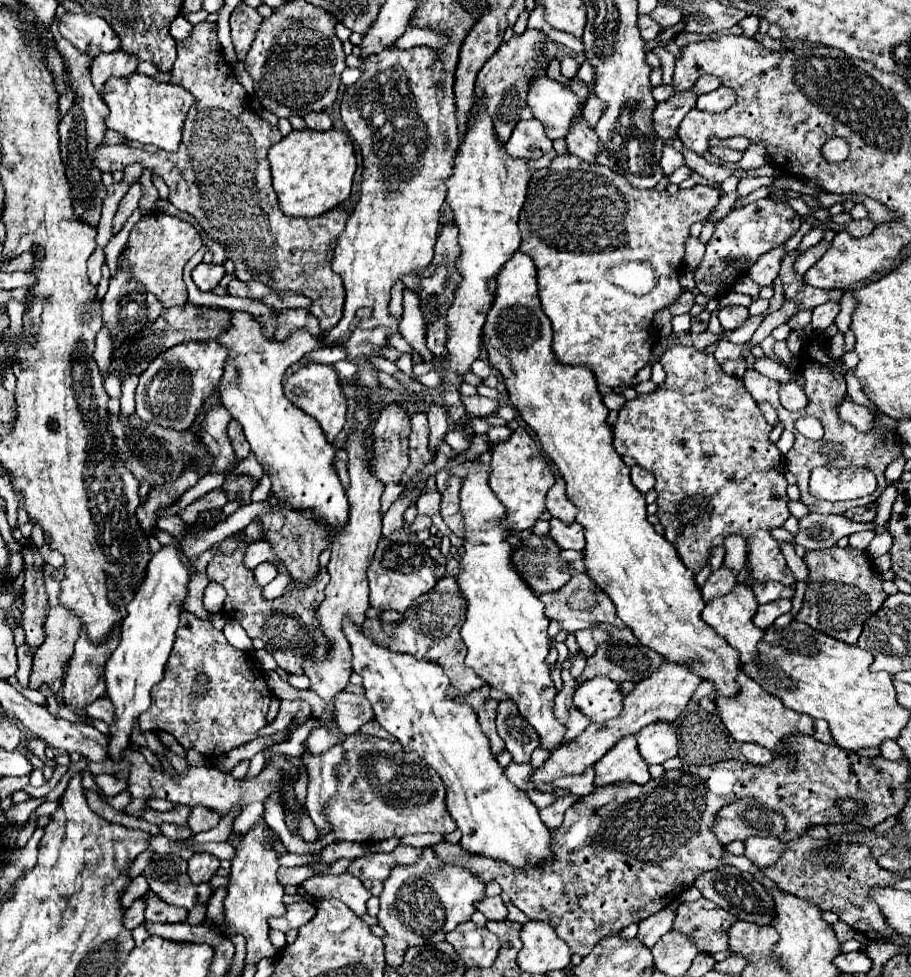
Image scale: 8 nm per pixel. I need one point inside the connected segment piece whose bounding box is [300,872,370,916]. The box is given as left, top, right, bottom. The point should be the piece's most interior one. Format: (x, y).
(343, 887)

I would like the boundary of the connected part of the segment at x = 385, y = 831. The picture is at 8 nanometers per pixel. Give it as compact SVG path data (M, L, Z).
M356 732L342 742L346 756L336 768L340 788L326 808L340 842L376 844L386 838L402 838L408 834L434 832L448 834L456 830L456 822L448 816L444 794L446 788L418 754L404 752L400 742L388 742L376 736Z

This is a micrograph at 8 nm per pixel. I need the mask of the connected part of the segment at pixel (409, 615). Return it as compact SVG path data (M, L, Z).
M446 576L446 578L438 580L436 588L432 588L428 594L418 598L418 602L414 602L414 606L406 612L404 622L388 624L378 618L366 618L364 632L368 632L368 636L374 638L374 642L380 642L382 646L388 646L394 652L408 652L408 654L414 654L416 658L438 662L450 678L452 694L454 696L466 694L466 692L472 692L472 690L480 688L482 684L486 684L484 678L480 678L472 668L466 668L466 664L464 664L466 646L462 644L458 632L460 632L460 626L464 624L466 606L468 606L468 602L466 602L464 594L458 590L458 582L454 578Z

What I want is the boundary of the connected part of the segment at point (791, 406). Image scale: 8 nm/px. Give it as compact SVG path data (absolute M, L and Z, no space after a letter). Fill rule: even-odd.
M792 380L788 384L780 384L780 402L786 410L798 412L808 404L808 398L806 398L804 390Z

